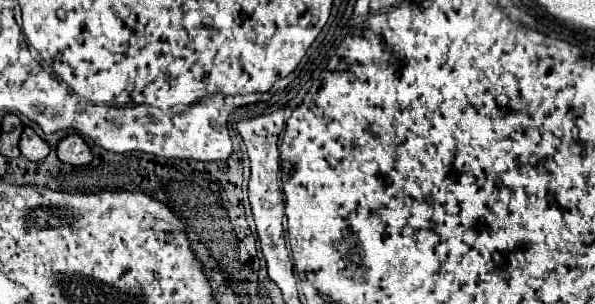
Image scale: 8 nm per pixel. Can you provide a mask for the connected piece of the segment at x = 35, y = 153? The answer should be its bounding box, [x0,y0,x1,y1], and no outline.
[19,126,49,160]

